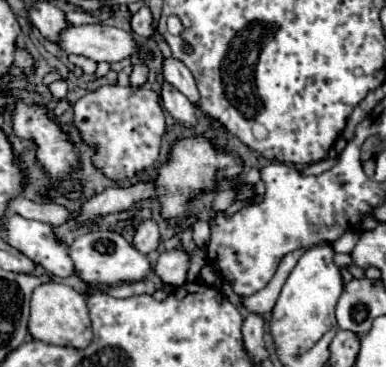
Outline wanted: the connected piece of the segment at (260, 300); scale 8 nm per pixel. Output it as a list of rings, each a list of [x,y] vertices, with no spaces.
[[[299,249],[299,251],[295,251],[295,253],[287,255],[287,257],[283,257],[283,261],[281,261],[281,265],[279,265],[275,277],[271,279],[271,283],[269,283],[265,289],[261,289],[259,293],[255,293],[255,295],[243,299],[247,313],[261,315],[265,321],[271,317],[271,311],[273,311],[275,301],[277,301],[277,297],[279,297],[279,291],[281,291],[281,287],[283,287],[287,275],[289,275],[291,269],[295,267],[295,261],[303,255],[303,251],[305,251],[305,249]]]

